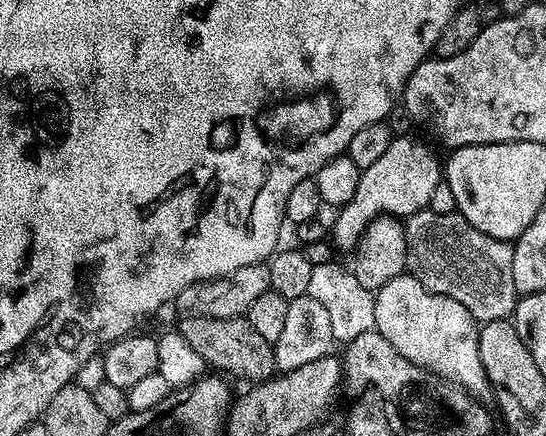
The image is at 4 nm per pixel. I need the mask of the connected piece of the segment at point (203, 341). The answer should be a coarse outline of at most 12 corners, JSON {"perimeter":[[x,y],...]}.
{"perimeter":[[186,314],[181,336],[210,368],[274,378],[273,344],[248,318]]}

